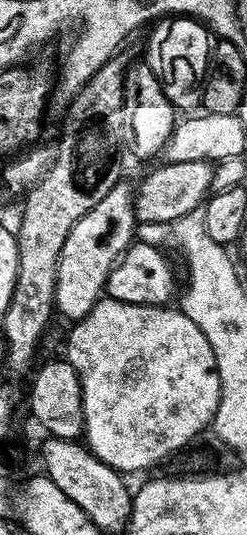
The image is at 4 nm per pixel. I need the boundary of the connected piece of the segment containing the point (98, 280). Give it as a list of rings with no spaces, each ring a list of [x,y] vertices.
[[[120,180],[112,192],[108,192],[108,196],[104,196],[104,200],[100,200],[92,212],[76,220],[76,228],[68,232],[68,240],[64,240],[64,252],[60,252],[60,264],[56,272],[54,304],[59,315],[63,314],[69,320],[83,318],[103,297],[112,268],[136,238],[135,197],[135,187],[129,186],[126,180]]]

